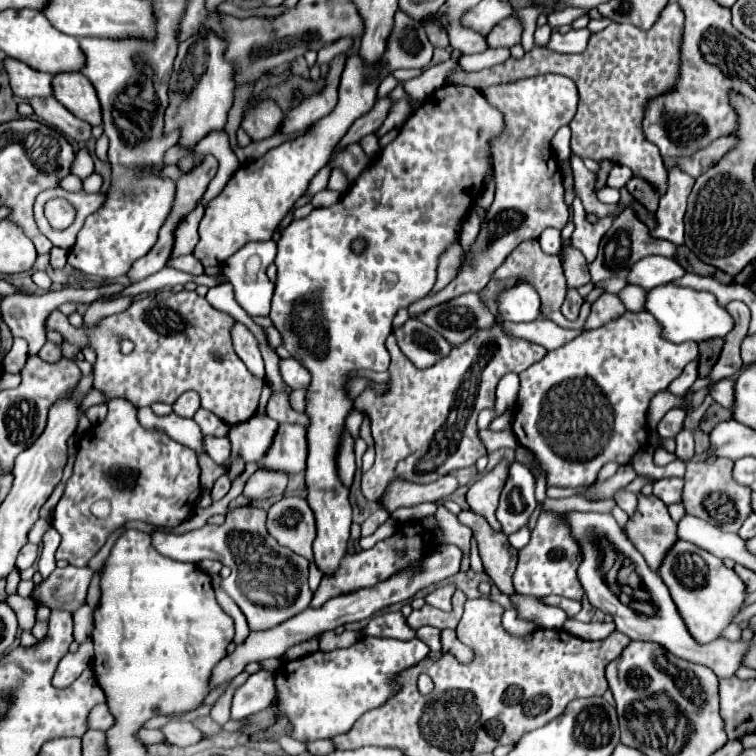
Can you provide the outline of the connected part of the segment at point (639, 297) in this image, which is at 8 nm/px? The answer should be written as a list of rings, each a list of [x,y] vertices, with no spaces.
[[[626,285],[620,293],[618,293],[620,301],[624,303],[624,307],[628,311],[644,311],[644,301],[646,301],[646,289],[634,287],[634,285]]]

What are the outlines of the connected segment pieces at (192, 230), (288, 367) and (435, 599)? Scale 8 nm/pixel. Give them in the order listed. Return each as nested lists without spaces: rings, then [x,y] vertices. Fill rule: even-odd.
[[[198,205],[192,213],[188,213],[182,219],[182,223],[176,229],[176,245],[172,251],[174,257],[194,251],[194,247],[198,243],[198,223],[200,223],[202,215],[204,215],[204,209],[202,209],[202,205]]]
[[[280,359],[280,371],[282,371],[284,383],[292,389],[302,389],[310,385],[310,379],[312,379],[310,371],[306,371],[306,367],[296,359]]]
[[[454,583],[444,585],[444,587],[438,587],[436,591],[432,591],[432,593],[426,595],[426,603],[432,605],[432,607],[438,607],[438,609],[442,609],[442,611],[450,611],[450,609],[452,609],[450,597],[452,597],[454,591],[456,591],[456,585],[454,585]]]

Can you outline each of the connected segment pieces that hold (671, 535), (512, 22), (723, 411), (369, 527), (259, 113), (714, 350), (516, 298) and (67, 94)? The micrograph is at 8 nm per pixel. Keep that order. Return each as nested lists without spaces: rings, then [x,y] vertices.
[[[638,495],[638,507],[626,523],[626,535],[644,555],[646,563],[658,571],[666,551],[676,543],[676,523],[668,515],[668,507],[652,497]]]
[[[510,17],[500,21],[492,29],[492,33],[486,37],[486,43],[488,47],[514,47],[520,43],[522,31],[524,31],[522,21],[518,17]]]
[[[712,403],[712,405],[708,407],[704,419],[700,421],[700,429],[702,429],[704,433],[710,433],[710,429],[714,429],[720,421],[726,421],[726,419],[730,419],[730,409],[726,409],[726,407],[718,405],[718,403]]]
[[[376,511],[376,513],[372,513],[372,515],[362,523],[362,537],[372,535],[388,517],[390,517],[390,515],[388,515],[386,511]]]
[[[262,101],[260,105],[254,105],[242,121],[242,129],[250,135],[252,141],[262,141],[272,135],[276,135],[276,127],[280,127],[280,119],[284,119],[284,113],[274,101]]]
[[[708,339],[708,341],[698,345],[698,349],[700,349],[700,355],[698,355],[698,377],[702,377],[702,379],[708,377],[712,365],[716,363],[716,359],[718,359],[718,355],[722,351],[722,345],[724,345],[722,339],[712,339],[712,341]]]
[[[516,283],[496,295],[498,315],[502,321],[524,323],[534,321],[540,315],[540,297],[536,289],[528,283]]]
[[[80,71],[60,73],[52,77],[54,97],[76,117],[90,125],[102,123],[102,111],[92,83]]]

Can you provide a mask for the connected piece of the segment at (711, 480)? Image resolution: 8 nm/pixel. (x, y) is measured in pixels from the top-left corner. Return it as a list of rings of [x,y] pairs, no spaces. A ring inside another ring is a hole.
[[[716,459],[714,463],[696,463],[696,461],[688,463],[682,503],[686,507],[686,513],[702,517],[704,521],[712,523],[714,527],[720,527],[722,531],[736,533],[738,527],[744,523],[744,519],[748,519],[748,515],[752,513],[752,505],[750,505],[752,491],[744,485],[738,485],[732,479],[732,467],[734,461],[730,459]]]

